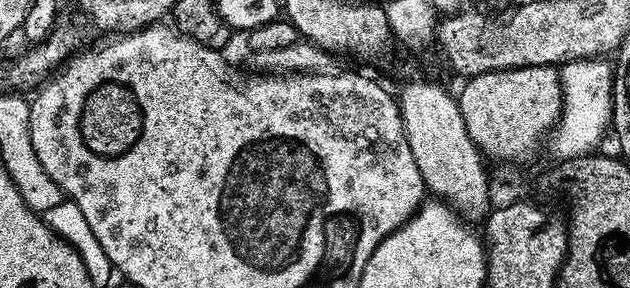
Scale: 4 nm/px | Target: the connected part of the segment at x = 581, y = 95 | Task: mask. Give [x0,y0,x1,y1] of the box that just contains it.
[547,57,614,161]

